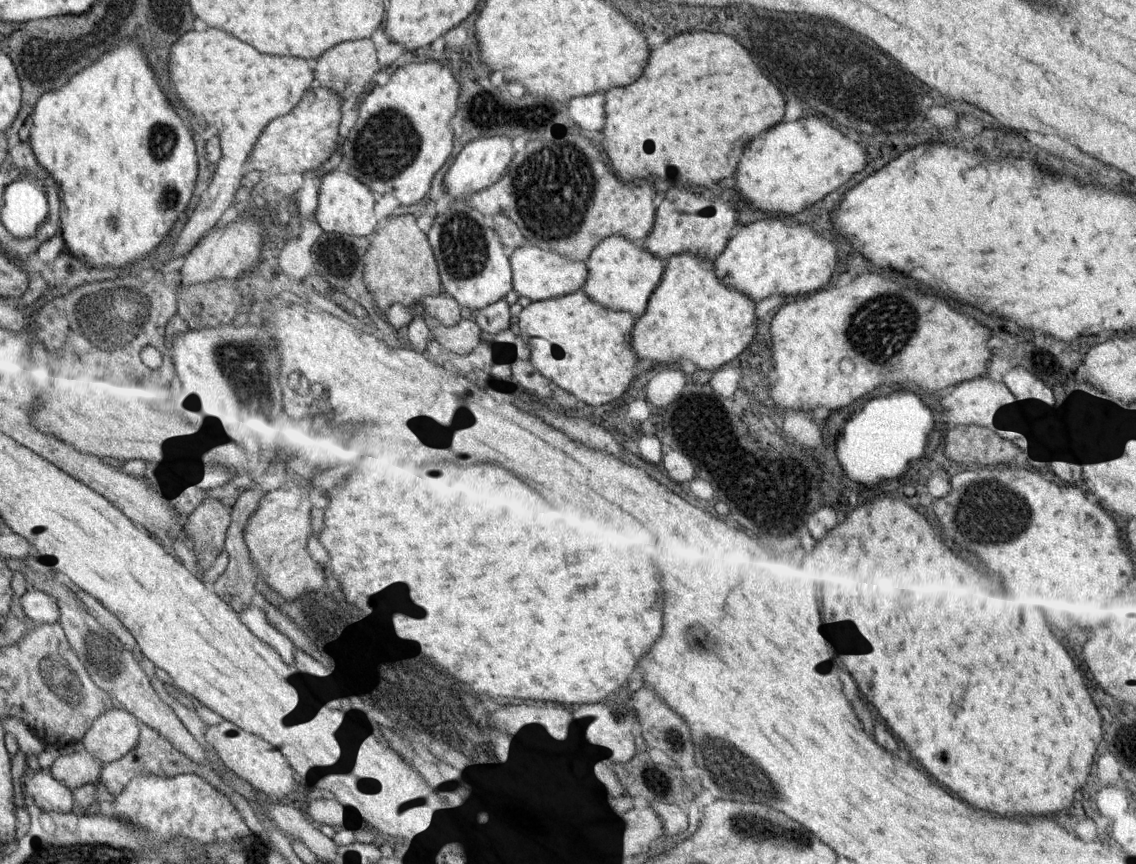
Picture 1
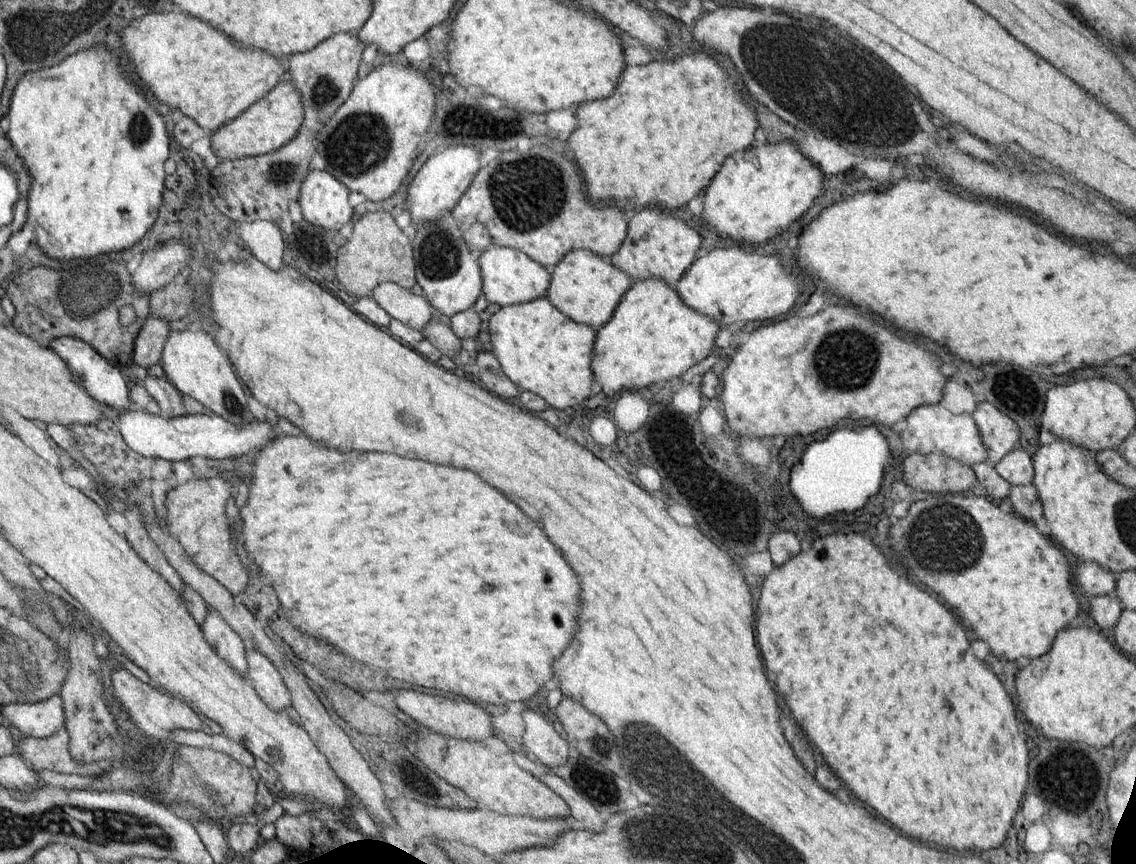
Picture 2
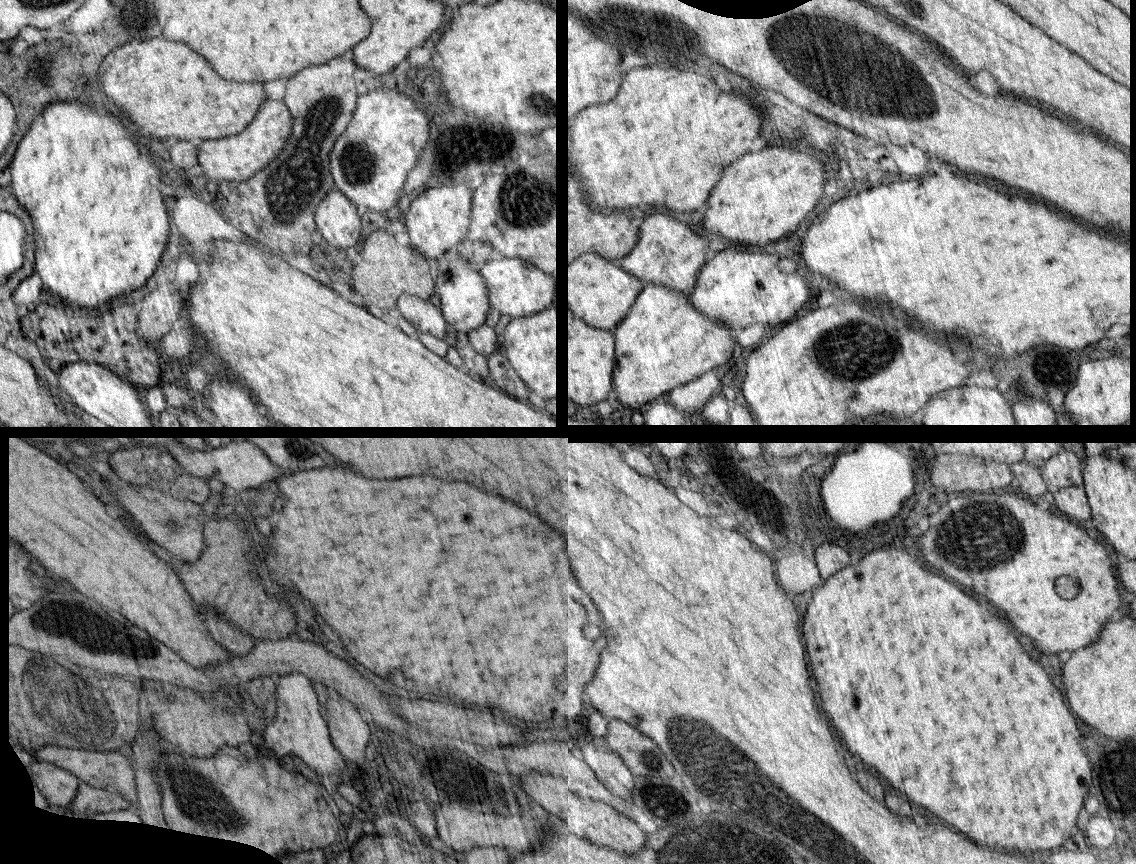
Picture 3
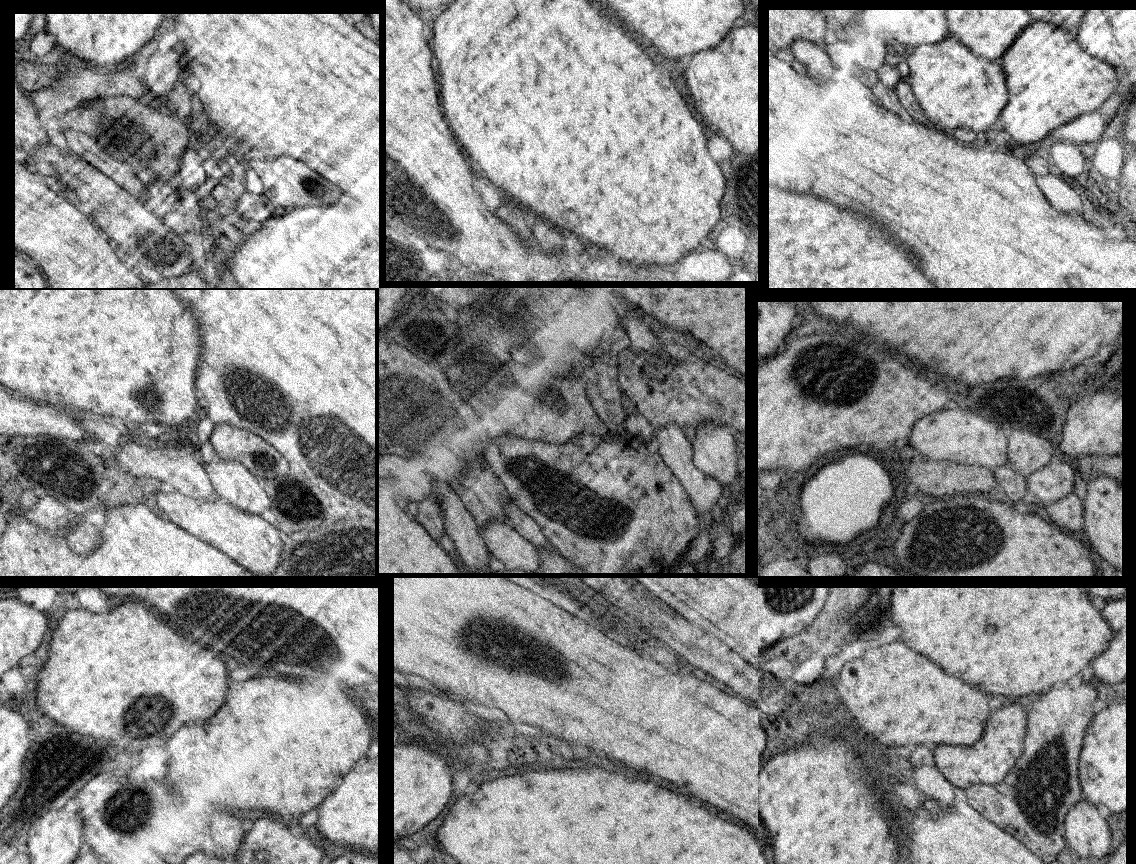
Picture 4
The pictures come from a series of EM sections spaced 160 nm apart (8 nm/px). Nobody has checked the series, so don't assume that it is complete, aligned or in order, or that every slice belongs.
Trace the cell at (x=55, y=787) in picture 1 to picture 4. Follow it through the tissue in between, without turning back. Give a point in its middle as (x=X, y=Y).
(x=517, y=553)

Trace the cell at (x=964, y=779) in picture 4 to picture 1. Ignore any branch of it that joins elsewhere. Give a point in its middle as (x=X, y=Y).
(x=301, y=142)

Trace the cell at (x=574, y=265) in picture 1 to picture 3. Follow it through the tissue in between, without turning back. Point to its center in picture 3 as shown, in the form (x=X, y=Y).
(x=517, y=289)

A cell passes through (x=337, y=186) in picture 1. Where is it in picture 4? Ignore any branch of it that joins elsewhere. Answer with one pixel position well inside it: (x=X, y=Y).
(x=1089, y=837)

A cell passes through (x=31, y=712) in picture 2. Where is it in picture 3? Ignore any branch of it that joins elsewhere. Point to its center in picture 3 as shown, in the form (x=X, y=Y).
(x=111, y=771)

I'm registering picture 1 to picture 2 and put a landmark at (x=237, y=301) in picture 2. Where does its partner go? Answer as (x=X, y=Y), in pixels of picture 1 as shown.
(x=262, y=320)

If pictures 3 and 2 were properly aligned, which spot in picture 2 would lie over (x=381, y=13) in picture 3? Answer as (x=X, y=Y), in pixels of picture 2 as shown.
(x=377, y=5)

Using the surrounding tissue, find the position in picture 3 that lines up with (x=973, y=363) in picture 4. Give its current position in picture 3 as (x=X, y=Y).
(x=974, y=349)

